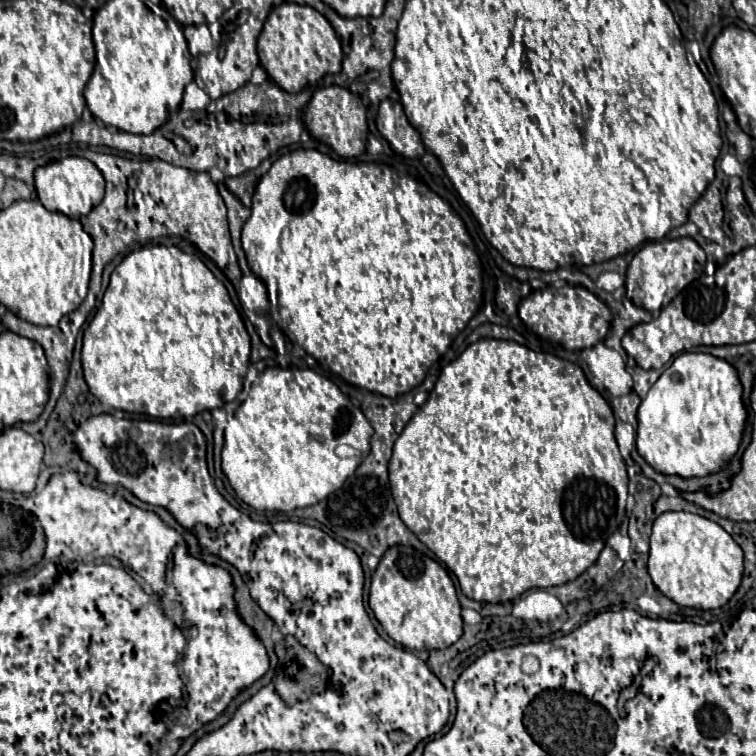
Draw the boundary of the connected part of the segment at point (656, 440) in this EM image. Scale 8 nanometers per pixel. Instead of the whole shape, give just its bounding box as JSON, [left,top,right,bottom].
[636,353,748,477]

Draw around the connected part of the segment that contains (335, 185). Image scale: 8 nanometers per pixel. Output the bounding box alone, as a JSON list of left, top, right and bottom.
[242,149,482,399]

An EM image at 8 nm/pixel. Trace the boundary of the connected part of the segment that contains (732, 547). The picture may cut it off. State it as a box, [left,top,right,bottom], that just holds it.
[648,511,742,609]

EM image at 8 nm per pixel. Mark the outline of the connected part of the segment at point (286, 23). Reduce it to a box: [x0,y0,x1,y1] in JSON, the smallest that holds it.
[258,3,342,93]

